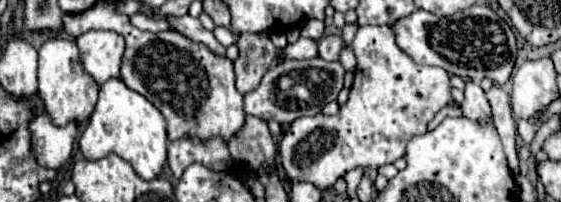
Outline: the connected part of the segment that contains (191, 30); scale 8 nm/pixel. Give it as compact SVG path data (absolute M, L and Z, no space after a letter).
M182 16L182 18L168 18L168 22L174 26L176 32L184 34L186 38L204 44L208 50L212 50L218 56L226 56L226 48L214 38L214 34L210 30L206 30L202 26L202 22L198 18L192 16Z

